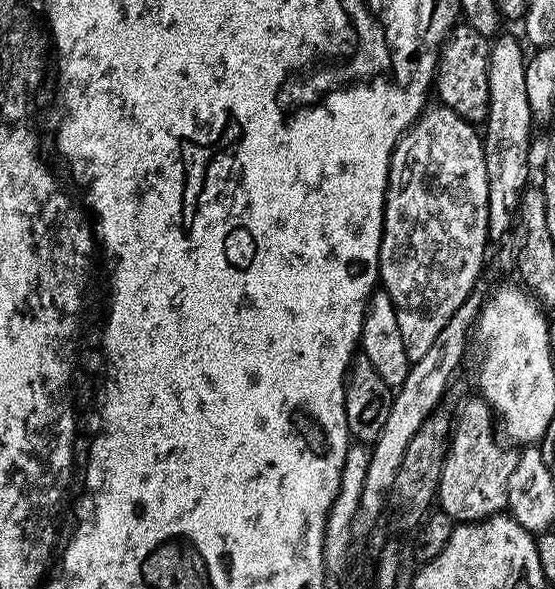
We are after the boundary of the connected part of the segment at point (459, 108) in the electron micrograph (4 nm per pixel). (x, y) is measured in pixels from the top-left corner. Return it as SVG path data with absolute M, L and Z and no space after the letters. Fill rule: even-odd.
M455 25L438 48L438 70L434 73L433 90L437 102L443 107L460 113L464 121L475 125L485 124L490 114L490 94L488 93L488 65L490 64L491 40L486 39L476 29L465 25Z

